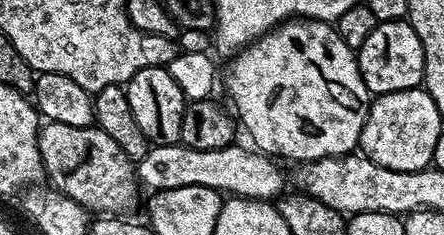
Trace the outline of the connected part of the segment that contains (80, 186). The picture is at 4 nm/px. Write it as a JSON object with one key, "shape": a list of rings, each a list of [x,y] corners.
{"shape":[[[46,122],[39,133],[39,149],[48,182],[87,211],[99,215],[125,215],[136,207],[141,191],[134,162],[100,127]]]}

